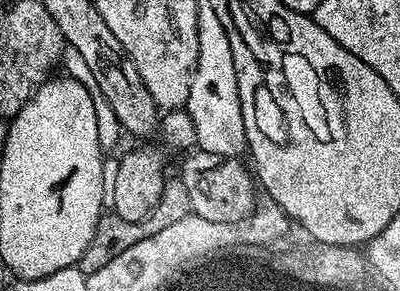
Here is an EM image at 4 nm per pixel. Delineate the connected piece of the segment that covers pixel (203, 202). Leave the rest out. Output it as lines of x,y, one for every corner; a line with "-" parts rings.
199,149
183,157
184,164
178,171
178,177
190,193
193,215
206,217
206,221
237,223
253,210
258,199
258,187
254,182
253,172
247,166
244,168
239,158
211,155

